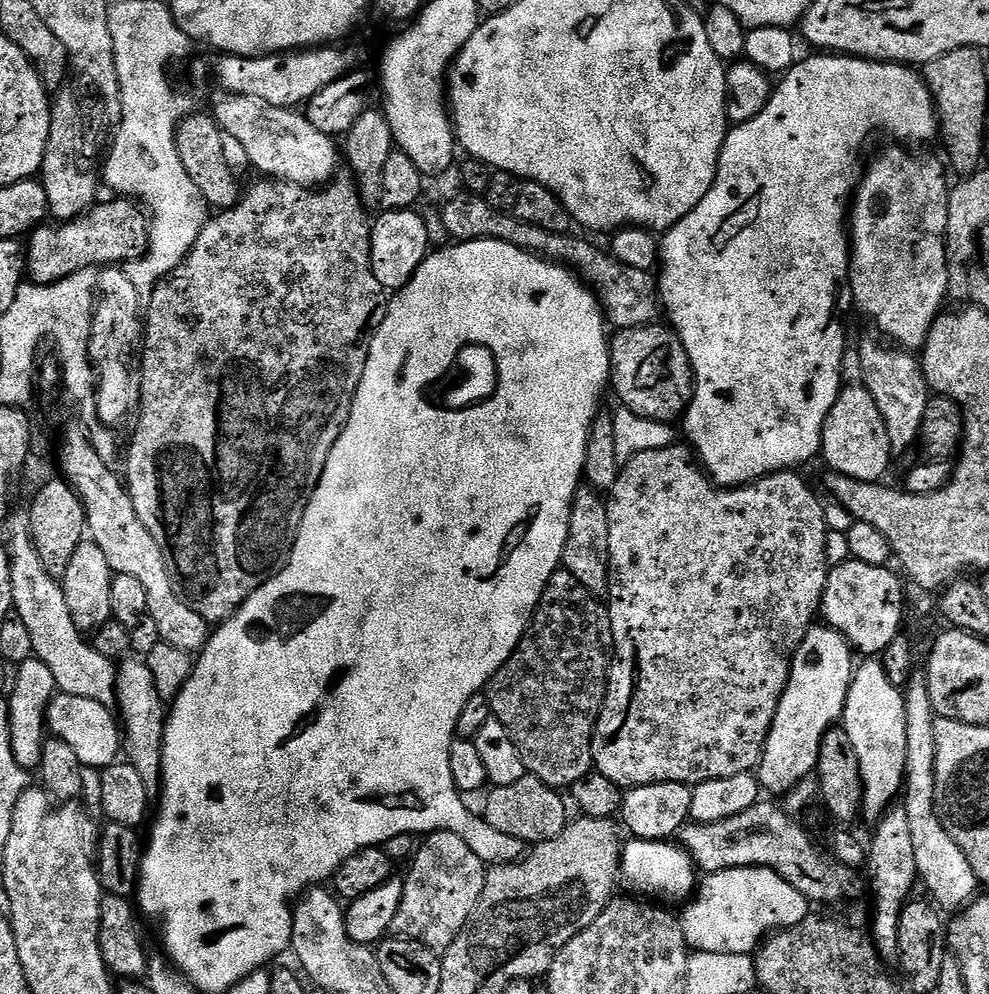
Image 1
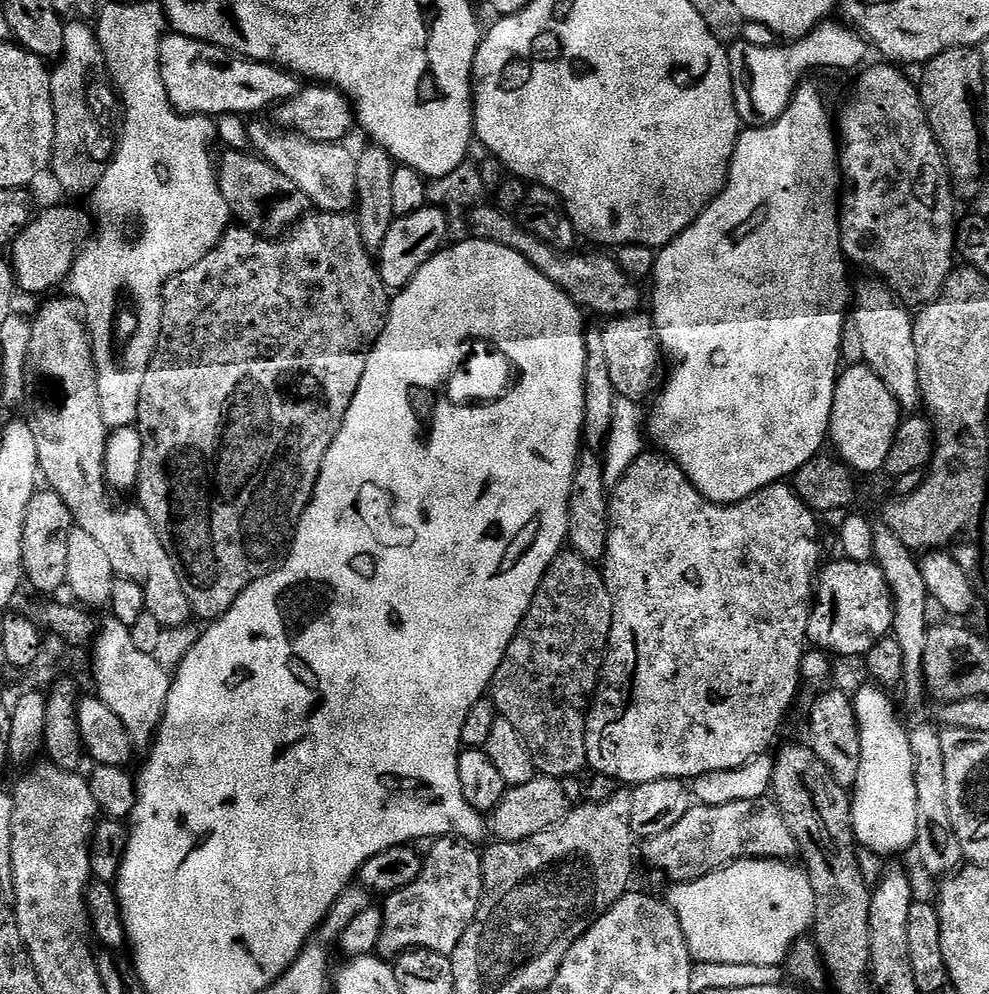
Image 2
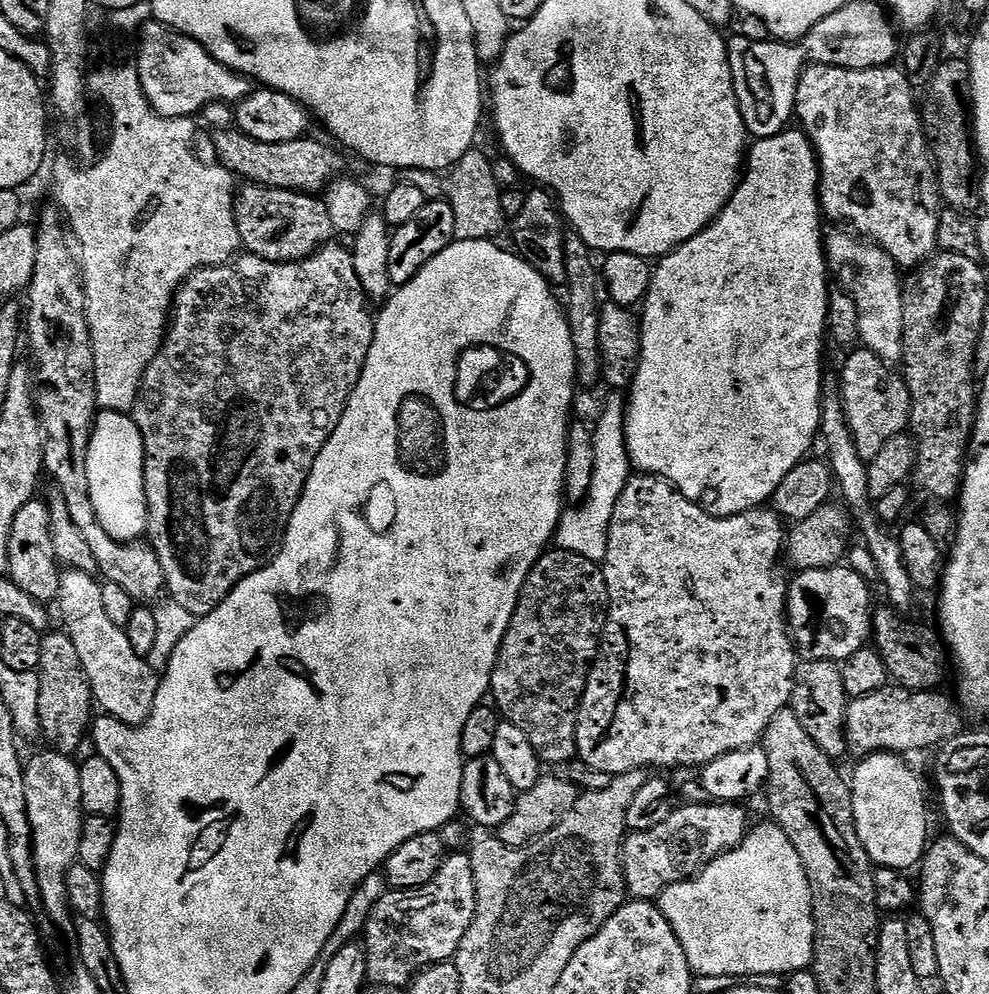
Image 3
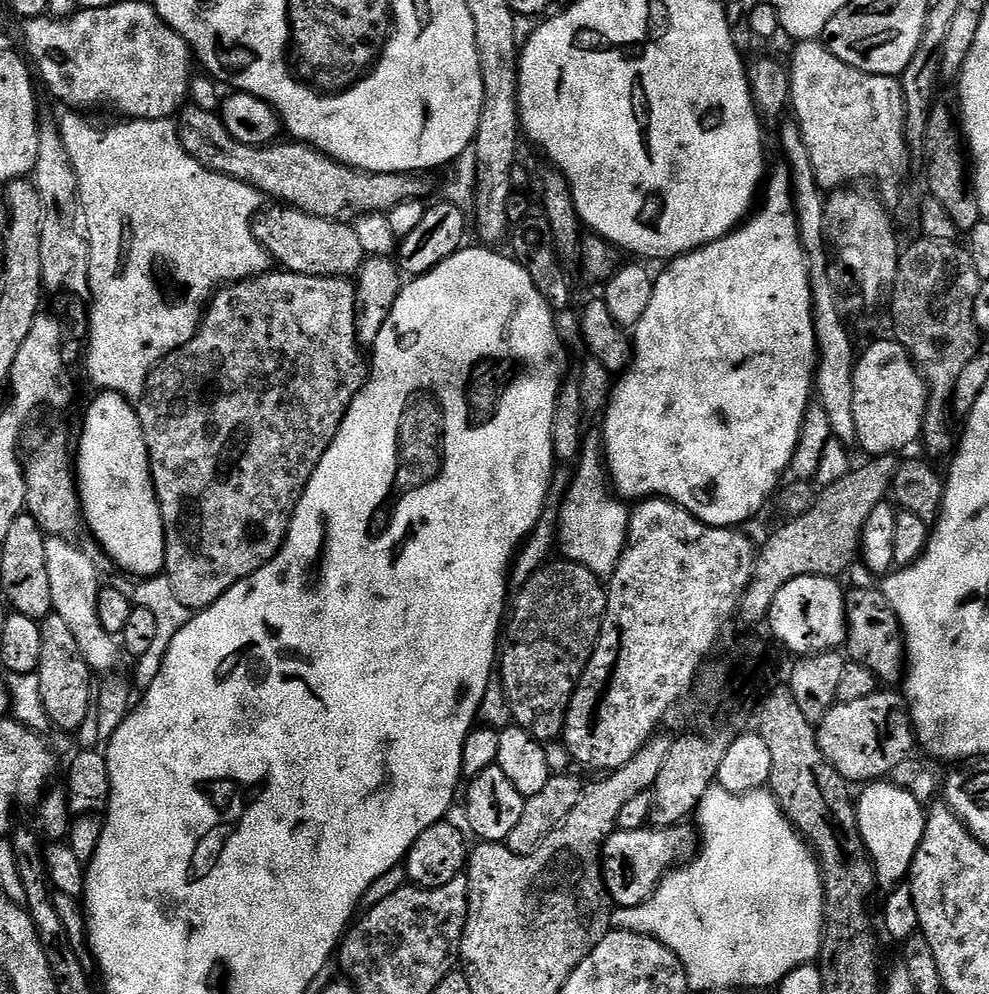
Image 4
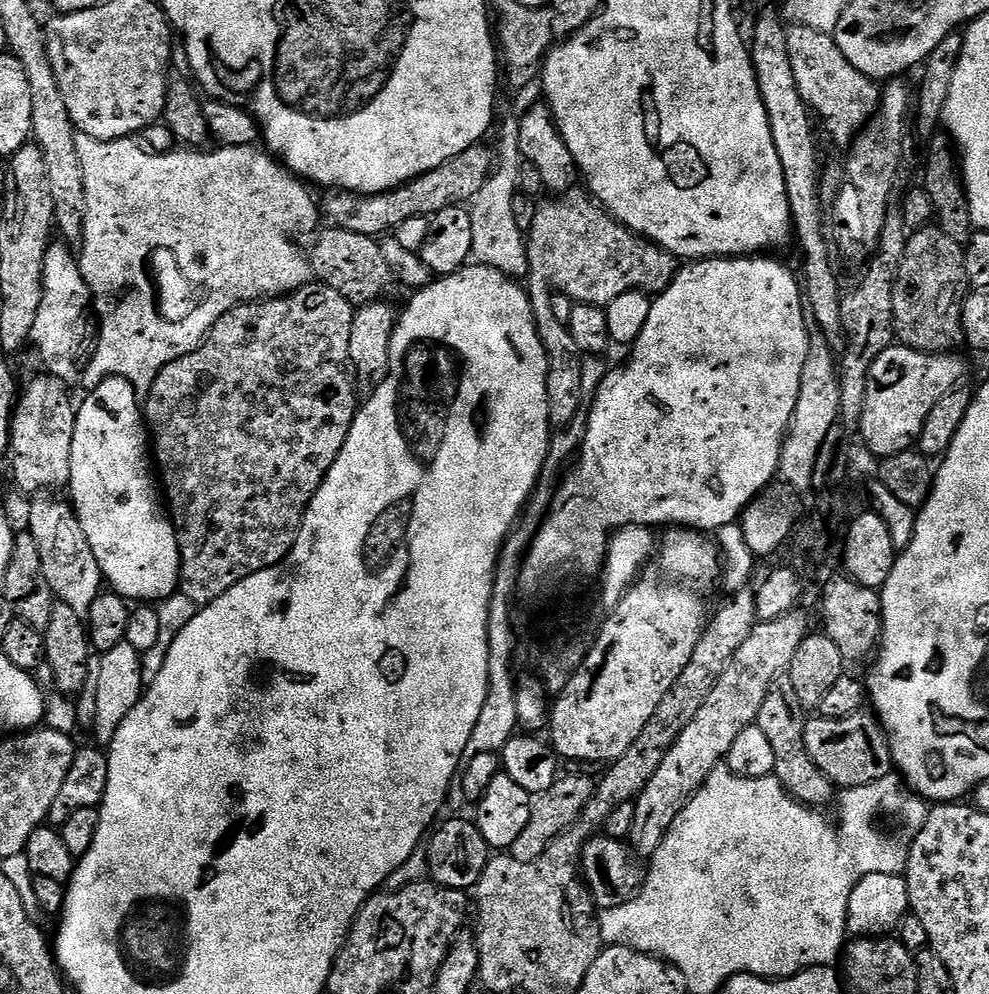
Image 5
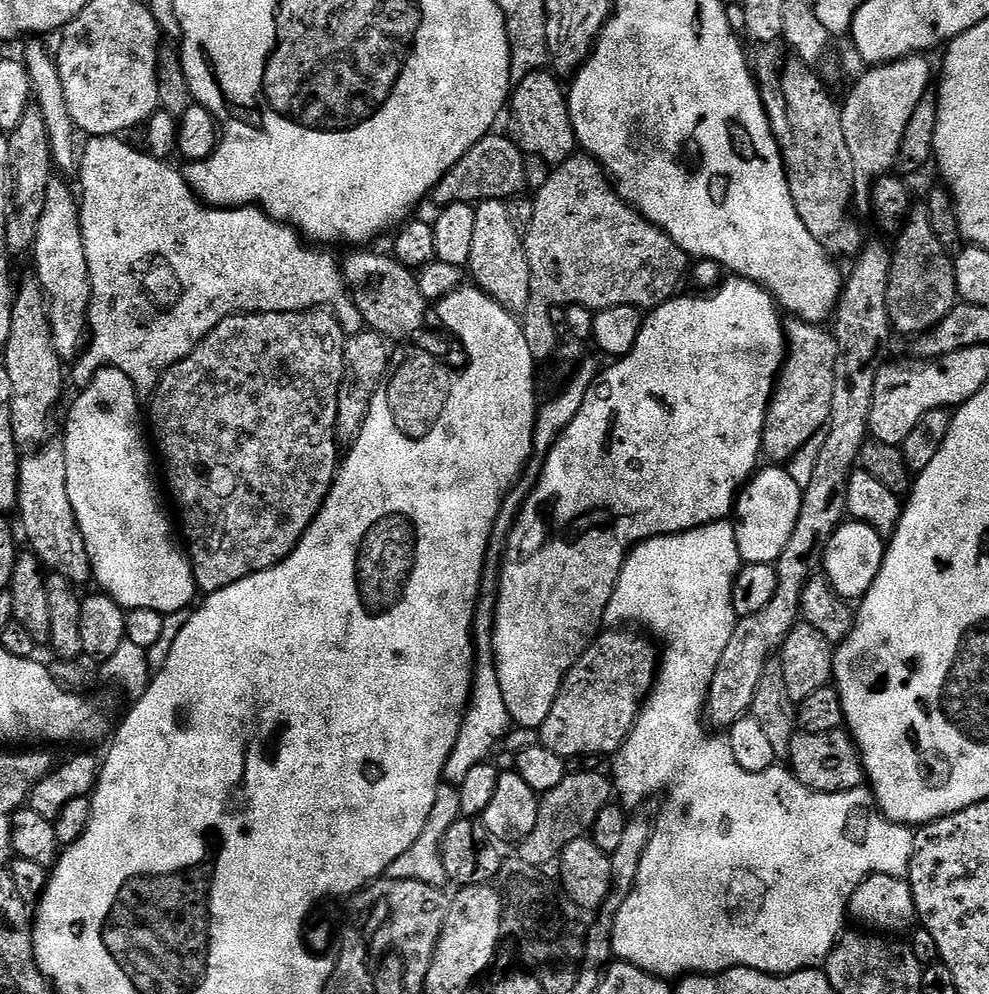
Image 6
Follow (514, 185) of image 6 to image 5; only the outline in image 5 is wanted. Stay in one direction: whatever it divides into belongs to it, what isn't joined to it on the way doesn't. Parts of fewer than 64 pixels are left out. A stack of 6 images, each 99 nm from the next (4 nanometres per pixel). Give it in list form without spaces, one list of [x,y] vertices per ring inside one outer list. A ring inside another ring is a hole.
[[[483,143],[474,144],[462,150],[454,158],[442,162],[434,170],[415,176],[407,184],[400,184],[388,192],[379,192],[373,196],[365,196],[358,192],[332,190],[322,200],[322,212],[328,216],[333,225],[342,230],[350,230],[354,234],[366,234],[373,238],[383,237],[391,233],[406,218],[433,216],[438,210],[446,210],[467,205],[482,190],[482,182],[491,174],[494,167],[494,152],[491,147],[484,148]]]

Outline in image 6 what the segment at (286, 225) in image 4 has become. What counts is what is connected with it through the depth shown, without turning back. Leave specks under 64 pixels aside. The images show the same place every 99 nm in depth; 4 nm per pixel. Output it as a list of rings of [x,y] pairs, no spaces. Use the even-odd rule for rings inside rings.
[[[352,250],[342,260],[344,282],[353,302],[358,306],[365,325],[371,331],[381,332],[392,342],[408,342],[424,328],[424,311],[429,311],[429,301],[424,299],[417,273],[400,263],[395,255],[383,256],[380,252]]]

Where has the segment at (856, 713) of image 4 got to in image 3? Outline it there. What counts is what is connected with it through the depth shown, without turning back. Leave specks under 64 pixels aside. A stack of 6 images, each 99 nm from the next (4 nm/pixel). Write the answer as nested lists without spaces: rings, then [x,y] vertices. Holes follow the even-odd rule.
[[[889,686],[852,700],[844,723],[844,737],[849,753],[853,757],[856,755],[856,758],[872,756],[876,752],[909,754],[908,752],[920,752],[923,748],[935,749],[947,741],[955,740],[965,731],[966,725],[960,717],[961,709],[957,701],[947,700],[942,693],[940,690],[919,692]]]

